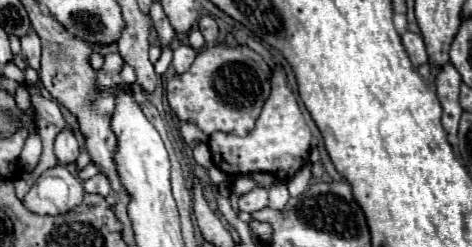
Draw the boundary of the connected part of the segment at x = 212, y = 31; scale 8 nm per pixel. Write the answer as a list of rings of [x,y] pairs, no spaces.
[[[202,16],[200,22],[198,22],[198,28],[200,28],[200,32],[202,32],[202,36],[206,38],[208,44],[218,38],[218,24],[212,16]]]

